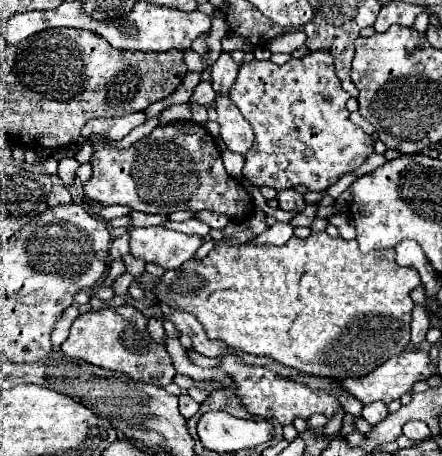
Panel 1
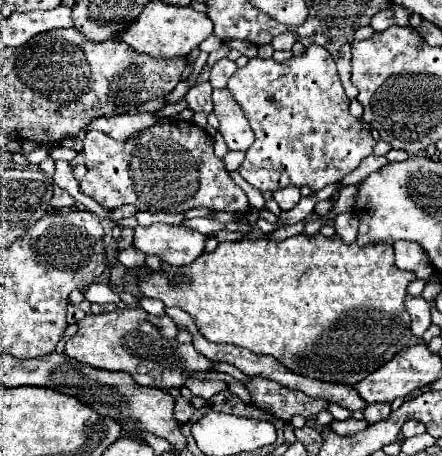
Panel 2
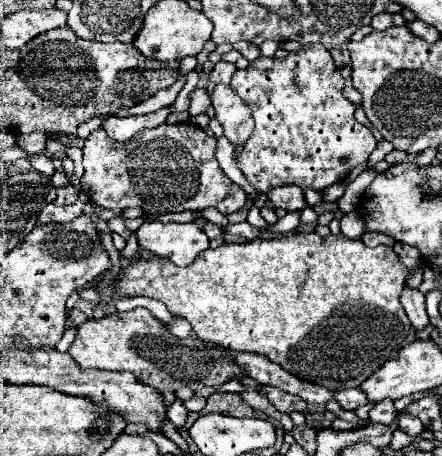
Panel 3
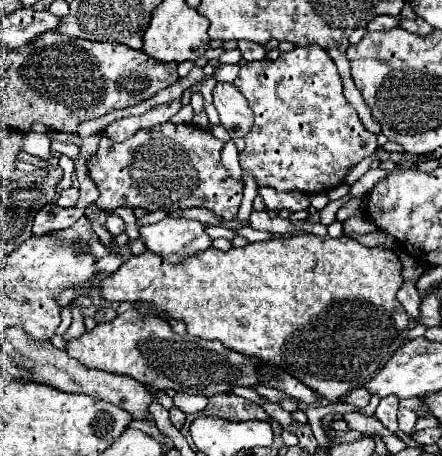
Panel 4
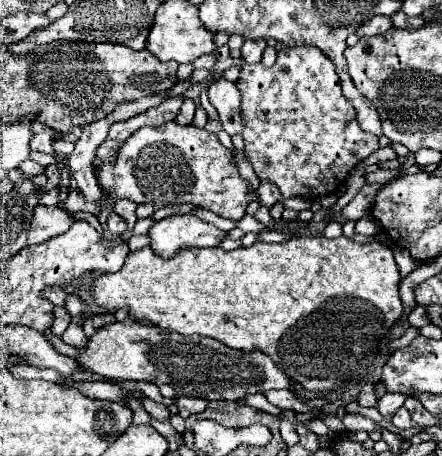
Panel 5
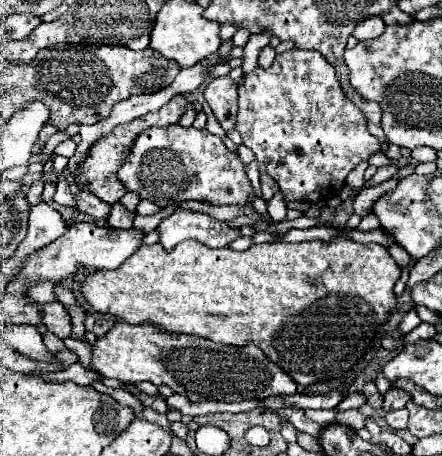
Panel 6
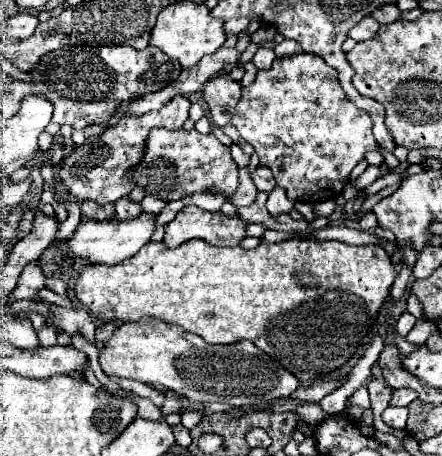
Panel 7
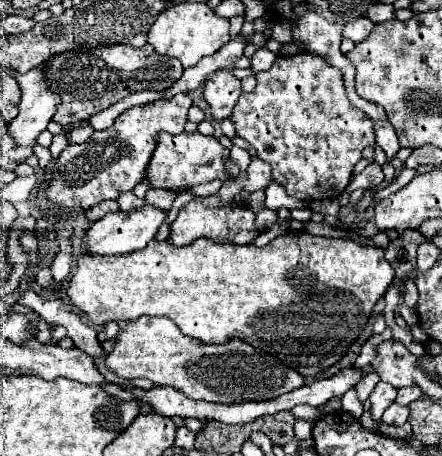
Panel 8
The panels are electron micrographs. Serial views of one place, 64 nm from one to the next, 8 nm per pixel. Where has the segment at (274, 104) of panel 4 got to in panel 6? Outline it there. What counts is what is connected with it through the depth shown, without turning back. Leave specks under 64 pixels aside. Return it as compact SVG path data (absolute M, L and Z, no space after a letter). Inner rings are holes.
M294 48L278 54L270 68L256 68L248 74L238 86L238 94L236 130L242 134L244 144L256 154L260 172L268 172L278 182L280 192L288 202L304 200L316 204L322 202L324 196L336 196L342 190L346 176L362 160L368 160L370 154L380 150L380 142L366 128L368 122L364 112L344 96L334 68L324 60L324 56L320 56L320 52Z

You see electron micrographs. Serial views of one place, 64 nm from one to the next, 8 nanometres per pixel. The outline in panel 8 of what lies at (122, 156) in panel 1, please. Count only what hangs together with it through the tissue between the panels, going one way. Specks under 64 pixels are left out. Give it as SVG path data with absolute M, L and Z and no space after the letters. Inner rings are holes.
M160 132L158 146L152 154L152 160L146 168L146 180L152 188L164 188L164 190L190 190L196 184L208 182L208 180L228 180L224 172L224 158L228 156L228 150L214 138L204 136L200 132L182 132L178 136Z

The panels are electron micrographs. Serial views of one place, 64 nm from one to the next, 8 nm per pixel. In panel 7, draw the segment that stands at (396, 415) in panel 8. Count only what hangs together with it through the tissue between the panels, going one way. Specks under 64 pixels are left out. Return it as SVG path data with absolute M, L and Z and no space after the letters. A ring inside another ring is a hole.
M388 406L382 414L382 420L392 428L406 428L406 418L408 418L408 408Z

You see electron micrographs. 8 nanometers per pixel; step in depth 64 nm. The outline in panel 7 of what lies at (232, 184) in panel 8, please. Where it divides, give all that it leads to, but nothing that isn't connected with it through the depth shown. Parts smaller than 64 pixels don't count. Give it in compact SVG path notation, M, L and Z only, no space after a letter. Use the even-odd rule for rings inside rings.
M258 166L250 176L252 176L254 186L256 186L258 190L262 190L262 192L270 192L270 190L276 186L276 182L274 182L274 178L272 178L272 172L270 172L266 166ZM192 194L192 204L206 208L206 210L220 210L222 204L228 202L228 198L224 198L224 194ZM186 196L186 198L180 198L180 200L176 200L176 202L168 202L168 204L166 204L166 208L158 214L156 224L158 224L158 226L168 224L170 220L174 220L174 216L178 214L178 210L180 210L180 208L184 208L184 206L188 206L188 204L190 204L188 196Z

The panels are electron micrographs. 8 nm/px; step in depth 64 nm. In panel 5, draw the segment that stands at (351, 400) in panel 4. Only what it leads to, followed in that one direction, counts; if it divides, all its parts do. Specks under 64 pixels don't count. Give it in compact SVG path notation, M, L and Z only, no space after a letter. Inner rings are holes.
M366 384L358 396L358 404L360 406L376 406L378 404L378 396L374 392L374 384Z

